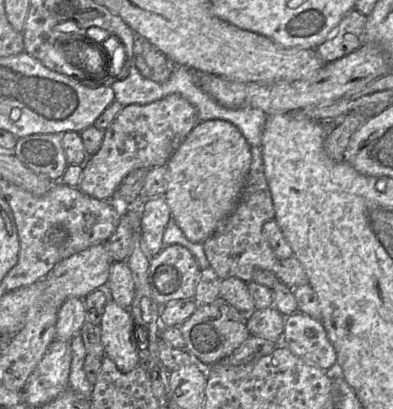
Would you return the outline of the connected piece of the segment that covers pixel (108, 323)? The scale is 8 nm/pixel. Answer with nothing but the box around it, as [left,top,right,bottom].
[100,300,139,373]

